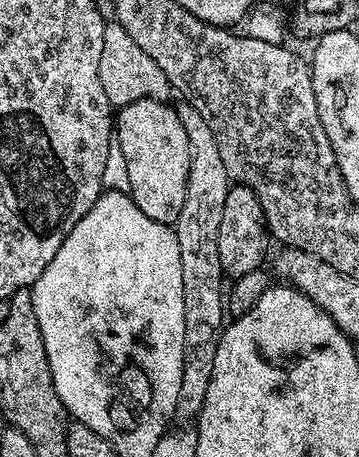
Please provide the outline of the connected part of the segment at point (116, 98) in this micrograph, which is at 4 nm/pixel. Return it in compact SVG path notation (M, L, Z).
M107 22L103 25L103 45L101 46L101 87L105 89L105 98L109 98L112 109L118 110L138 100L168 103L173 96L169 78L165 78L165 70L129 38L129 34L118 22Z

